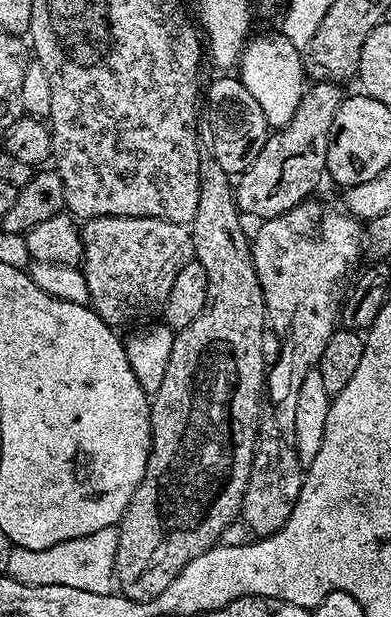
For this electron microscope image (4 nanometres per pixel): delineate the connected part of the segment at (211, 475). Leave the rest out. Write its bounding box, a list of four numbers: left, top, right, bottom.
[114,118,269,600]

